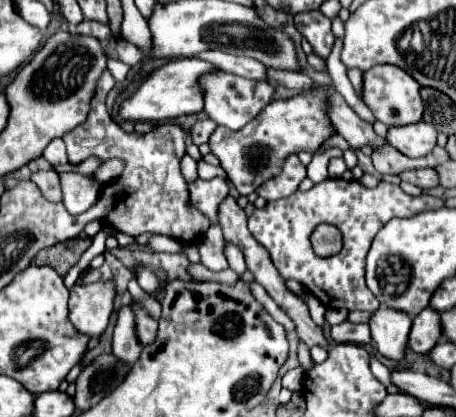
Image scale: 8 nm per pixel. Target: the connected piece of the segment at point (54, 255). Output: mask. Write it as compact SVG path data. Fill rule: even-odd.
M73 238L69 242L59 242L57 246L49 246L45 250L37 252L37 258L33 262L43 262L57 270L61 276L67 274L67 266L75 266L81 258L81 254L91 246L91 238Z

